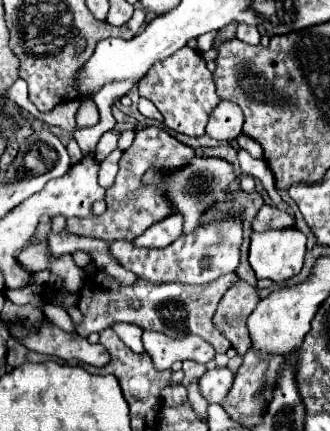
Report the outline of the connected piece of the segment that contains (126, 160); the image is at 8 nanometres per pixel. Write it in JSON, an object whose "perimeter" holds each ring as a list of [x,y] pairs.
{"perimeter":[[[146,127],[136,131],[136,139],[128,151],[122,153],[120,159],[120,171],[116,175],[114,185],[106,190],[105,202],[106,211],[102,217],[84,217],[84,219],[66,219],[66,231],[74,235],[84,235],[84,237],[102,239],[106,243],[112,239],[124,239],[132,241],[138,237],[144,229],[148,229],[152,223],[168,217],[172,213],[168,201],[154,191],[152,187],[144,187],[140,183],[142,173],[148,167],[158,167],[158,169],[176,169],[180,165],[186,165],[194,157],[194,149],[180,143],[174,139],[170,133],[158,127]]]}

